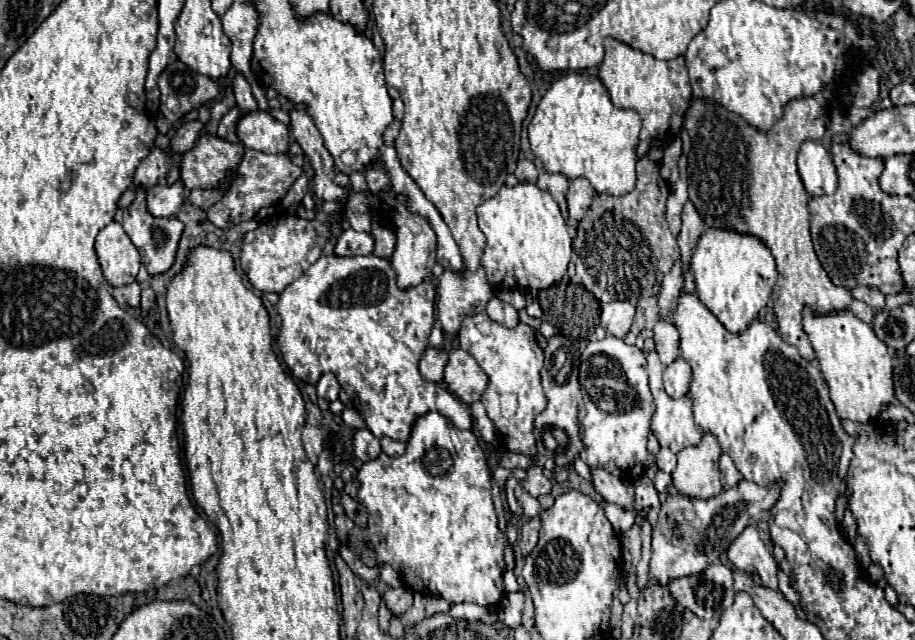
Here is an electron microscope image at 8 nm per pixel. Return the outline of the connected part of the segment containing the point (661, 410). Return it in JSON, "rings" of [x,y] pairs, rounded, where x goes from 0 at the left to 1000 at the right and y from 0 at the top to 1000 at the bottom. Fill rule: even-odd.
{"rings":[[[708,550],[706,563],[708,563],[708,584],[710,584],[710,609],[713,609],[715,631],[717,631],[717,644],[713,650],[713,678],[719,684],[721,697],[732,700],[737,709],[741,709],[743,703],[748,703],[752,697],[765,694],[767,672],[758,659],[758,650],[756,650],[756,625],[751,617],[743,622],[743,625],[732,622],[726,613],[726,603],[723,603],[723,569],[719,563],[719,553],[717,550]]]}

